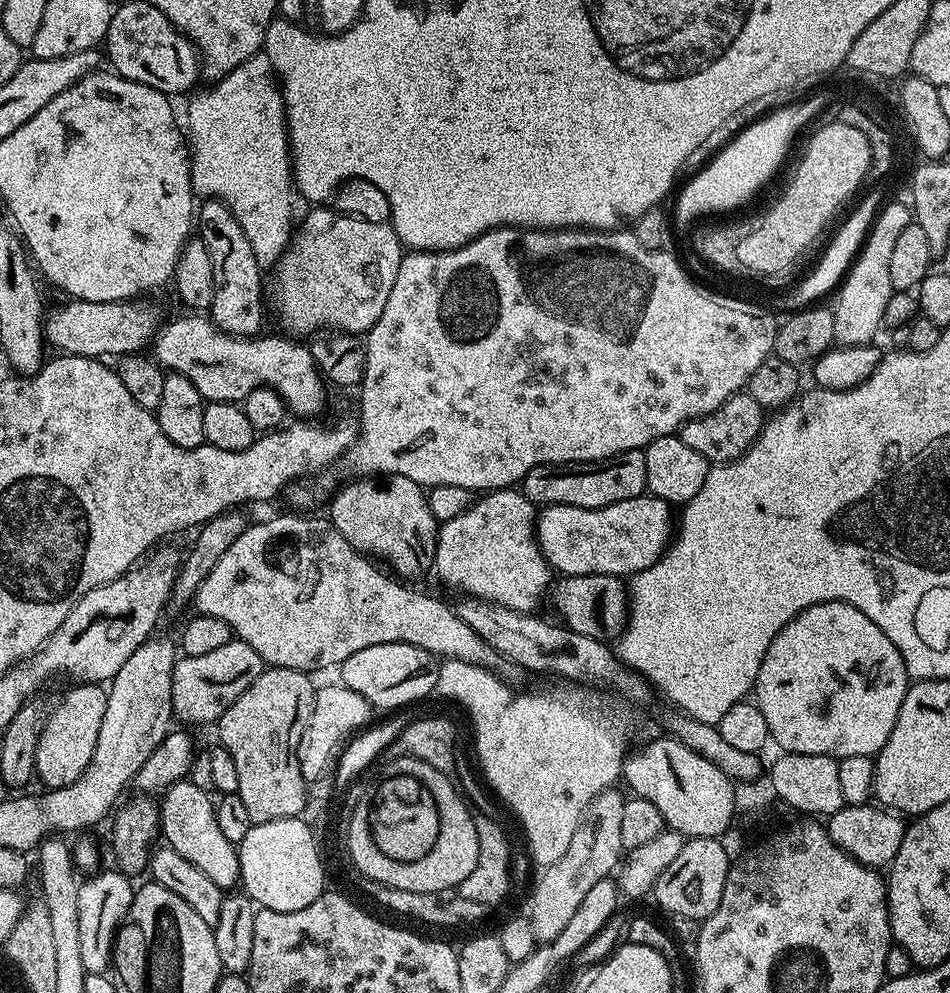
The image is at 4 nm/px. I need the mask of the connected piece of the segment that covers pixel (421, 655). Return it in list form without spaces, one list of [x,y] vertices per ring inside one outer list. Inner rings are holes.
[[[383,644],[382,646],[366,646],[366,650],[358,650],[358,654],[350,654],[346,662],[339,665],[339,679],[350,690],[362,694],[371,702],[373,709],[403,709],[403,704],[412,704],[423,696],[436,692],[436,683],[440,677],[440,664],[432,653],[418,646],[409,644]]]

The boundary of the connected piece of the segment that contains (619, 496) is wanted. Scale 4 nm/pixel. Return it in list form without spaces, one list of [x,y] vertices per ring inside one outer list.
[[[639,448],[619,452],[609,460],[586,460],[578,464],[543,464],[534,466],[524,475],[522,491],[527,500],[537,506],[557,504],[579,508],[605,508],[626,498],[645,495],[646,458]]]

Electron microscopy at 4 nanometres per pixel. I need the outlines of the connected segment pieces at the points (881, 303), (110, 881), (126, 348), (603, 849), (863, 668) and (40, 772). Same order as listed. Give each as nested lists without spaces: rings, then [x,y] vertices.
[[[885,203],[875,215],[860,251],[856,253],[838,291],[835,293],[834,314],[835,343],[840,346],[866,344],[875,341],[876,331],[881,331],[886,314],[886,302],[890,302],[893,290],[890,286],[890,254],[894,242],[902,230],[913,223],[912,209],[907,203]]]
[[[119,870],[97,871],[78,888],[79,949],[82,965],[89,974],[105,974],[113,967],[112,950],[116,942],[116,932],[128,915],[134,895],[134,884]]]
[[[69,299],[68,304],[47,313],[44,321],[44,339],[52,344],[61,353],[70,356],[91,356],[93,358],[119,358],[130,356],[144,350],[144,347],[153,343],[154,337],[162,327],[160,312],[152,304],[147,304],[147,299],[115,300],[114,302],[86,302],[85,300]]]
[[[616,786],[607,788],[588,803],[578,830],[574,830],[574,838],[570,838],[566,854],[541,871],[544,873],[536,884],[530,911],[537,941],[547,942],[558,938],[558,934],[562,934],[562,930],[570,923],[570,918],[574,918],[574,910],[582,906],[582,898],[586,898],[594,882],[607,880],[617,871],[626,852],[622,846],[622,806],[626,796],[618,789]]]
[[[826,601],[802,610],[770,642],[769,649],[766,650],[756,675],[754,703],[758,706],[758,710],[762,710],[762,718],[766,718],[771,743],[777,744],[780,750],[785,753],[831,756],[837,761],[841,761],[851,756],[875,757],[876,753],[882,750],[882,746],[886,746],[886,742],[890,738],[890,730],[894,730],[894,722],[898,722],[898,710],[902,710],[902,698],[906,698],[909,687],[910,677],[902,662],[900,652],[894,646],[894,642],[890,642],[890,638],[886,638],[886,634],[882,634],[879,626],[870,622],[870,618],[866,618],[866,614],[862,614],[862,610],[858,610],[846,601]]]
[[[77,683],[68,697],[57,708],[53,707],[40,731],[36,747],[36,776],[45,789],[70,786],[90,766],[94,754],[94,742],[98,742],[98,730],[102,727],[102,714],[106,714],[107,691],[100,684]]]

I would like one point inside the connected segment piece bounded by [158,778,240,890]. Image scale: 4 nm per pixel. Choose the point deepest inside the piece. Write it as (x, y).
(188, 820)

